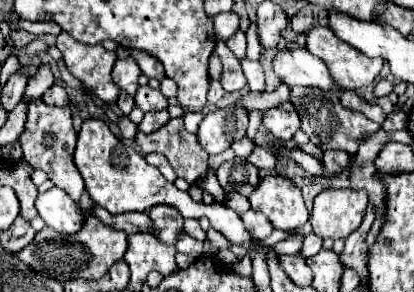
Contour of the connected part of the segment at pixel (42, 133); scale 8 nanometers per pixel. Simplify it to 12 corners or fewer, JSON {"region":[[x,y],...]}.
{"region":[[28,104],[20,136],[26,162],[80,200],[68,108]]}

